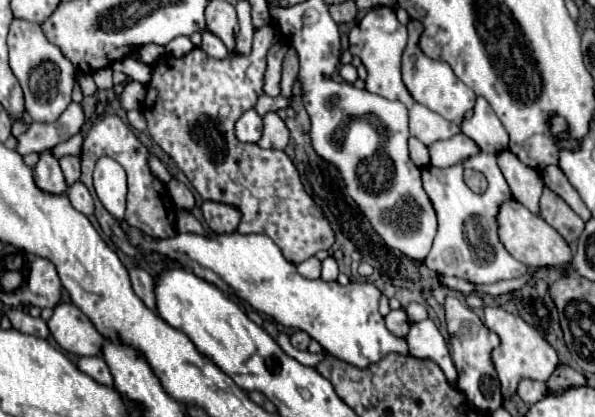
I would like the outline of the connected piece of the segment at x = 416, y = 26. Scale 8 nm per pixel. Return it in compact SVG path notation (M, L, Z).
M410 21L408 23L408 45L404 49L404 55L402 55L402 81L406 85L406 89L410 91L410 95L424 107L428 107L430 111L442 115L444 119L452 121L452 123L462 123L462 117L468 109L474 107L474 101L476 101L476 93L458 81L458 77L454 75L454 71L450 69L448 63L444 61L434 61L430 57L426 57L422 53L422 49L418 47L418 41L420 41L420 35L422 35L424 27L420 21Z

